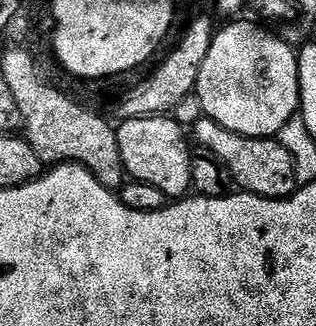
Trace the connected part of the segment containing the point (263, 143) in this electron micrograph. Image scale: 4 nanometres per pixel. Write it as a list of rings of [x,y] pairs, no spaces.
[[[206,116],[201,117],[195,125],[194,133],[197,141],[195,144],[213,153],[243,192],[273,199],[291,197],[296,192],[298,186],[294,175],[294,159],[290,159],[286,147],[282,147],[279,140],[270,137],[243,137],[226,131],[226,127],[214,123]]]

